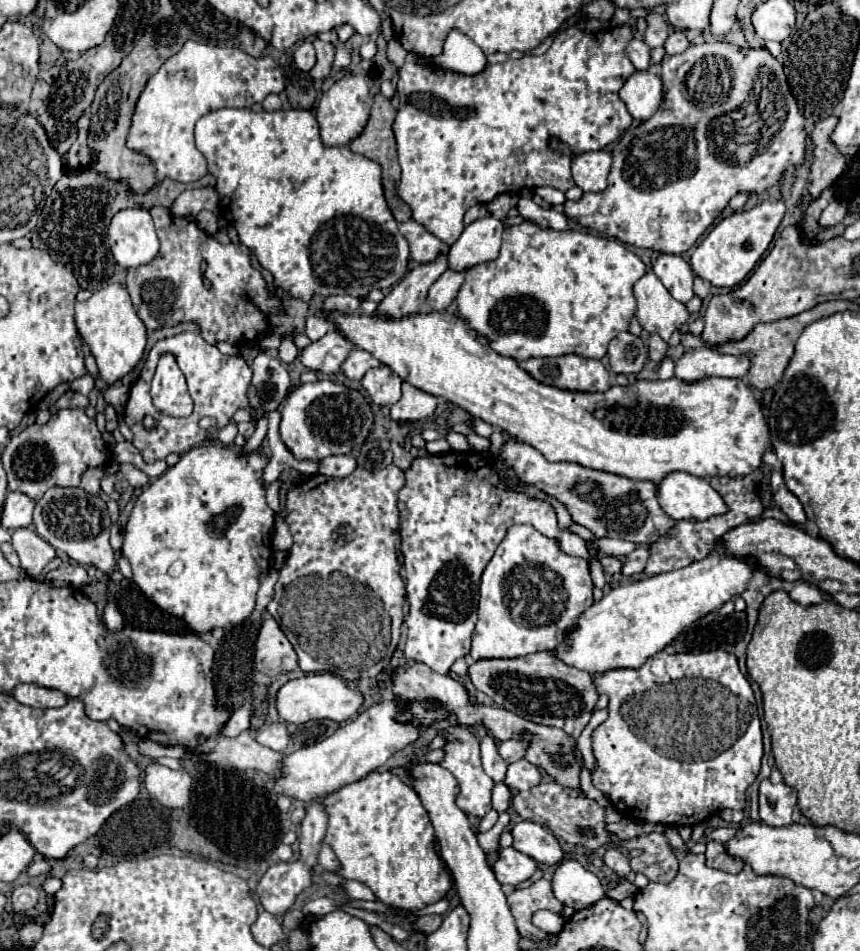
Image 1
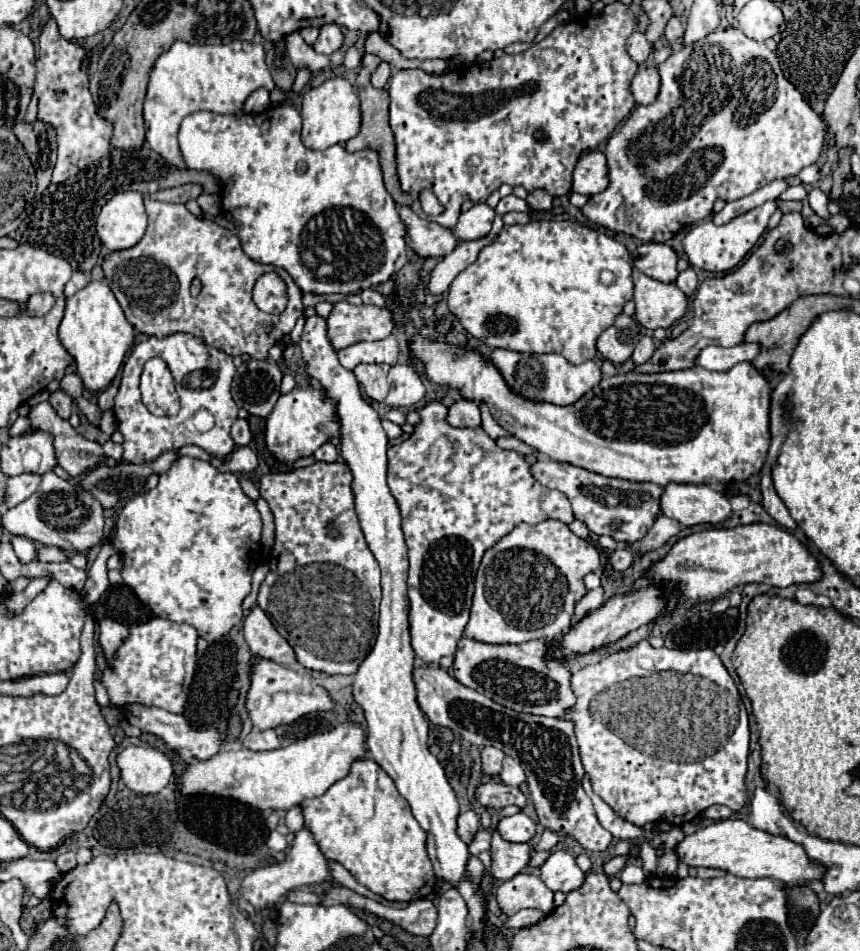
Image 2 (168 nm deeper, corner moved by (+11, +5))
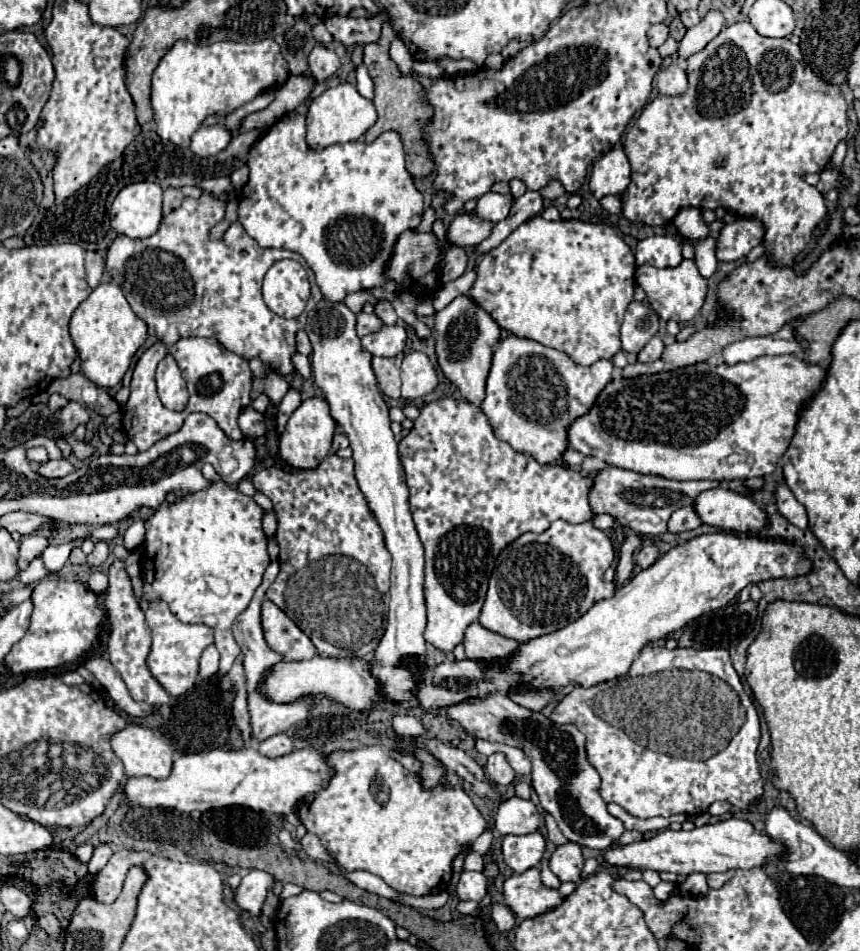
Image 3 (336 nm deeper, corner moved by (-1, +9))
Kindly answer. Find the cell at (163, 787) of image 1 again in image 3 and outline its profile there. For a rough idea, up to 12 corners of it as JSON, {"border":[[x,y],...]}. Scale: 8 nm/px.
{"border":[[127,725],[111,737],[127,777],[167,779],[173,749],[159,731]]}

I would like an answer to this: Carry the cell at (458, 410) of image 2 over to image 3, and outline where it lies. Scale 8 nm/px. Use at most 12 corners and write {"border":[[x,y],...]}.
{"border":[[467,295],[435,313],[437,359],[481,405],[497,323]]}

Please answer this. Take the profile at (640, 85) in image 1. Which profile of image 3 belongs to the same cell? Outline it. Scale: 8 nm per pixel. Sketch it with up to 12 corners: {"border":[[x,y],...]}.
{"border":[[679,65],[659,69],[655,85],[661,95],[681,95],[687,75]]}

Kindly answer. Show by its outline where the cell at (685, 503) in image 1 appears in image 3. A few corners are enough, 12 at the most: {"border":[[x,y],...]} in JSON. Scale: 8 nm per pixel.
{"border":[[725,487],[695,499],[699,519],[721,531],[761,531],[765,511]]}

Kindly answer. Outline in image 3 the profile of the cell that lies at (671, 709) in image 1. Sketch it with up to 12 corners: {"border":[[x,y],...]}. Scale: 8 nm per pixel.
{"border":[[645,645],[551,721],[639,819],[745,811],[759,715],[725,649]]}

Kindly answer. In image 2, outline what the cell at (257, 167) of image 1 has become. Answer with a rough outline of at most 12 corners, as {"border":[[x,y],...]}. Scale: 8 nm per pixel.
{"border":[[295,107],[193,113],[243,251],[305,293],[407,263],[377,151],[301,143]]}

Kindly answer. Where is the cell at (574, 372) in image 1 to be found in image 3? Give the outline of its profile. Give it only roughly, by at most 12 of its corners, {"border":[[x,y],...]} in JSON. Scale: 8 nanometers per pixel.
{"border":[[509,335],[481,409],[497,439],[563,465],[567,427],[611,381]]}

